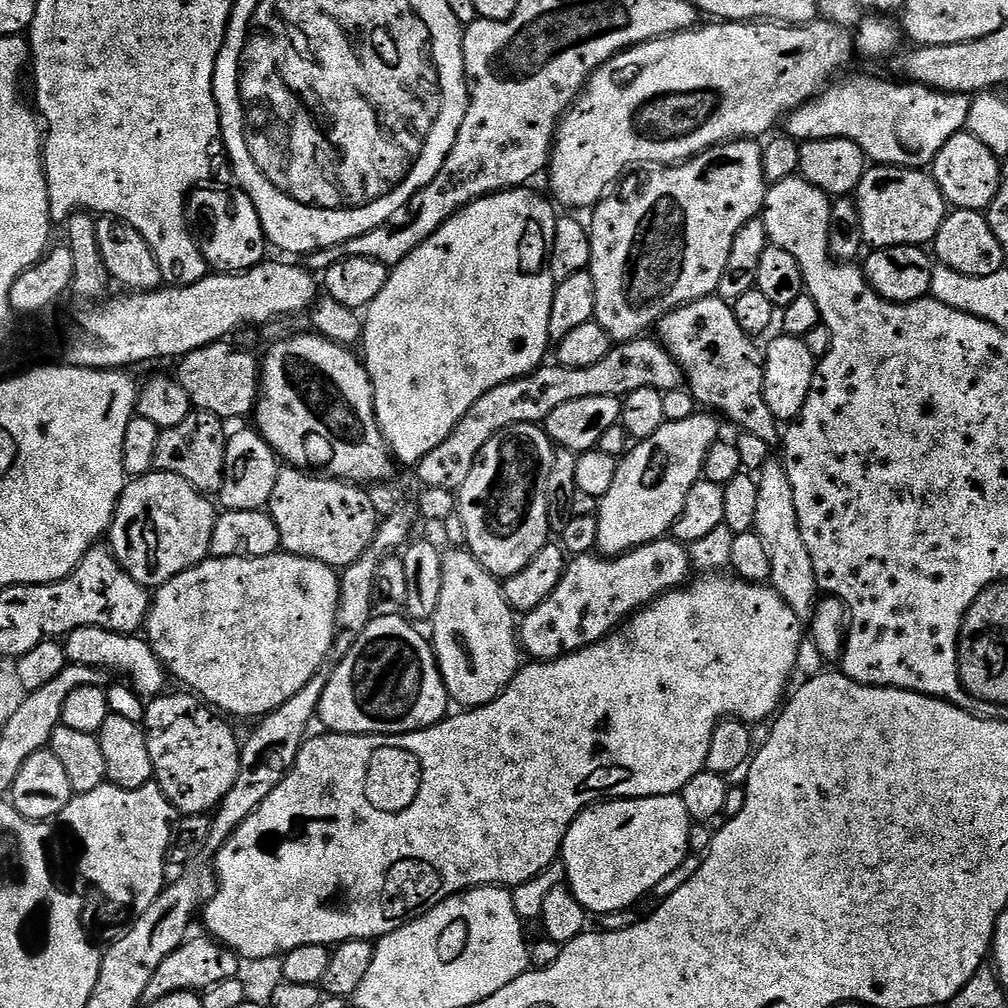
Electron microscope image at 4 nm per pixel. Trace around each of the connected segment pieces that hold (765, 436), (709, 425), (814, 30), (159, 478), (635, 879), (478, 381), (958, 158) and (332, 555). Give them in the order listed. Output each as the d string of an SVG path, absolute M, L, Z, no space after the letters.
M710 295L692 304L683 304L660 321L658 339L680 365L687 391L701 409L719 414L725 421L737 424L740 430L754 434L754 438L762 438L769 446L775 445L775 440L777 443L778 421L770 414L764 397L761 349L756 349L757 341L738 326L729 301Z
M697 414L682 422L669 420L662 425L657 432L650 434L650 438L639 441L639 443L635 445L636 449L633 450L632 448L631 451L617 463L616 473L614 474L614 486L610 486L610 490L607 494L599 497L598 500L600 512L598 511L598 515L596 516L596 521L598 522L598 542L596 543L596 548L599 549L605 557L615 558L617 556L622 556L626 552L633 552L636 548L640 548L644 544L649 544L655 540L667 537L669 533L671 533L674 522L682 514L682 506L686 506L686 494L690 494L690 490L693 486L704 476L704 466L708 462L708 451L712 448L713 444L721 439L719 423L721 424L721 421L712 414Z
M817 18L803 26L785 26L779 22L708 22L703 26L689 28L686 32L676 32L673 36L659 36L656 40L648 40L644 44L635 44L632 48L618 53L615 58L608 60L584 85L584 91L576 99L575 104L564 114L560 127L556 129L556 139L552 145L550 163L546 169L546 177L552 183L551 195L557 205L565 204L565 209L588 208L600 203L609 195L608 188L617 183L629 170L641 166L671 166L683 164L705 152L707 148L716 148L720 144L731 144L733 140L756 140L760 136L767 137L773 131L776 123L783 121L791 112L815 100L825 88L829 87L841 75L840 71L854 57L854 40L850 32L829 23L823 18Z
M155 470L147 472L144 476L129 479L125 483L124 492L116 504L116 513L112 519L110 551L126 574L134 578L134 582L143 584L149 590L155 590L170 582L170 578L191 568L197 568L200 563L209 559L218 508L200 492L203 491L197 485L191 484L178 474Z
M680 794L674 796L647 796L646 798L638 798L637 800L610 800L594 804L590 808L584 809L583 812L579 812L577 816L573 818L572 825L569 826L568 832L564 835L562 863L564 865L566 887L584 908L585 913L620 912L623 908L628 908L631 904L638 903L644 895L647 897L649 893L651 893L652 888L656 887L656 885L662 881L662 878L674 873L678 866L687 859L690 855L688 843L692 840L692 827L694 827L694 821L686 810L686 802L684 801L683 795Z
M525 186L495 192L494 195L484 196L455 212L437 232L426 238L426 242L422 242L422 246L410 250L410 254L406 254L406 258L402 258L402 262L398 262L398 266L389 271L386 286L382 286L378 298L374 298L374 302L366 310L363 317L362 360L372 379L376 421L388 443L388 451L399 463L401 460L409 466L419 464L420 460L426 458L426 454L430 454L436 446L442 446L442 442L450 438L454 426L458 426L458 422L466 418L466 410L470 410L470 406L474 406L474 402L478 402L482 394L494 390L494 386L502 386L502 382L529 376L545 363L544 355L550 347L550 306L557 286L556 279L548 269L548 263L550 250L554 246L554 226L558 212L555 212L557 209L551 199L543 200L530 189L531 187Z
M967 130L959 132L942 150L938 150L935 160L930 165L931 175L934 177L936 185L940 188L940 193L944 195L945 201L953 209L965 208L971 212L984 212L994 202L994 198L1000 189L1000 173L1002 171L1001 161L987 148L978 138L971 136Z
M287 466L281 467L278 474L278 482L274 482L274 494L270 498L267 511L272 517L274 526L278 526L278 534L280 535L280 547L283 551L293 556L305 556L311 560L317 560L322 562L326 566L335 568L337 570L343 570L351 566L354 562L358 562L358 558L362 558L362 554L370 546L370 542L376 536L376 529L378 527L378 517L374 510L374 502L370 502L368 492L359 484L350 484L347 480L330 480L320 474L309 474L307 472L300 471L299 468L290 468Z

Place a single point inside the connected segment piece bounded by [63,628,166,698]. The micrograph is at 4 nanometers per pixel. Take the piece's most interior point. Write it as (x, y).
(125, 654)

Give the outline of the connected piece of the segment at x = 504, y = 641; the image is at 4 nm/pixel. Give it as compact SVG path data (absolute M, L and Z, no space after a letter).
M448 550L443 553L442 594L438 594L438 606L430 621L430 643L436 653L436 665L444 679L449 701L461 704L464 710L481 708L498 698L508 688L522 667L522 649L518 643L518 620L512 607L506 602L502 584L491 576L467 550Z

